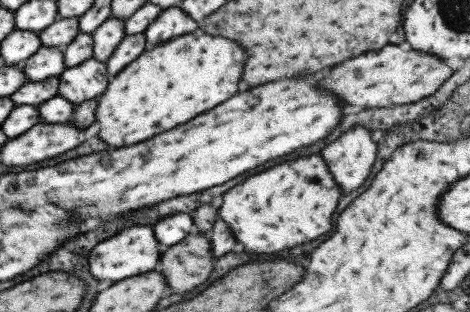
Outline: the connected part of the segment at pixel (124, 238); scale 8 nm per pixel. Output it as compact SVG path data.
M132 226L126 228L122 232L118 232L116 236L96 244L90 252L88 252L88 272L92 274L92 278L96 282L118 282L142 272L152 270L158 264L158 252L156 252L156 242L152 236L152 228L150 226Z

